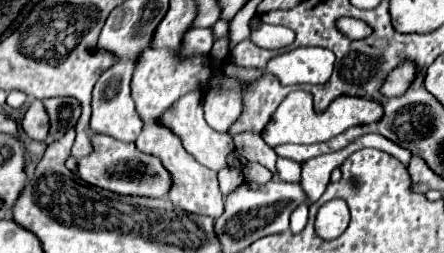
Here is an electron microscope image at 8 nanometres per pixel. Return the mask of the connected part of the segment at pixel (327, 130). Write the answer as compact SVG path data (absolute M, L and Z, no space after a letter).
M292 91L284 103L276 109L272 115L268 127L264 129L264 141L270 147L276 147L280 143L318 143L318 141L328 141L348 127L354 127L358 123L376 123L384 115L384 107L378 101L362 99L362 97L338 97L330 103L330 107L322 113L314 111L314 101L312 95L306 91Z

